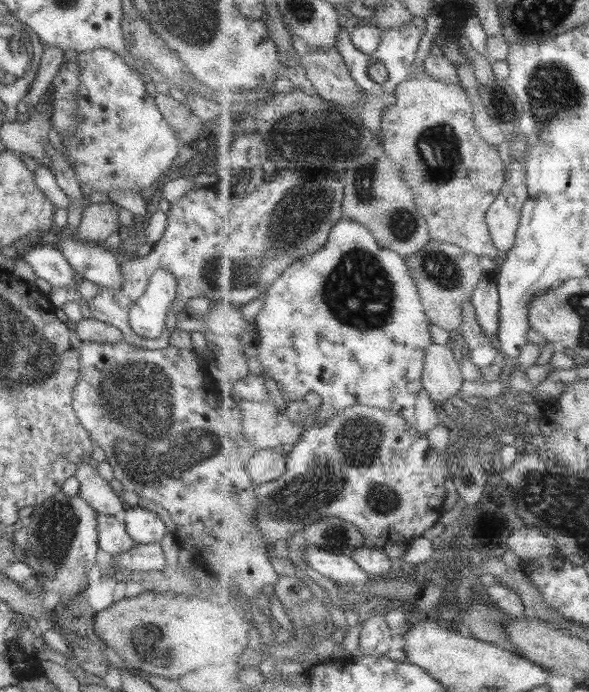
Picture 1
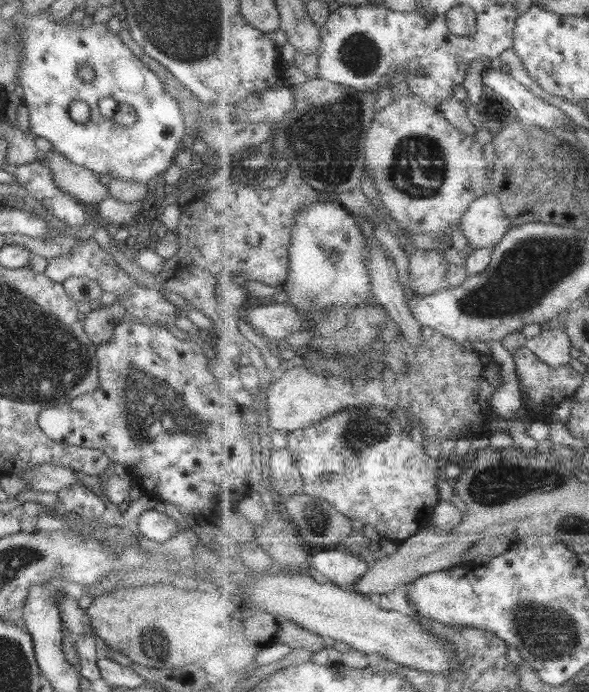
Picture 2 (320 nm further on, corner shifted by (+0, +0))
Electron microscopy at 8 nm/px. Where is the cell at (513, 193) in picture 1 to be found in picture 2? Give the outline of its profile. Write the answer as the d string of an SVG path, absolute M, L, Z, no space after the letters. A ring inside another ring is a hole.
M493 193L473 202L461 226L464 237L468 240L469 250L497 248L511 228L511 219Z

